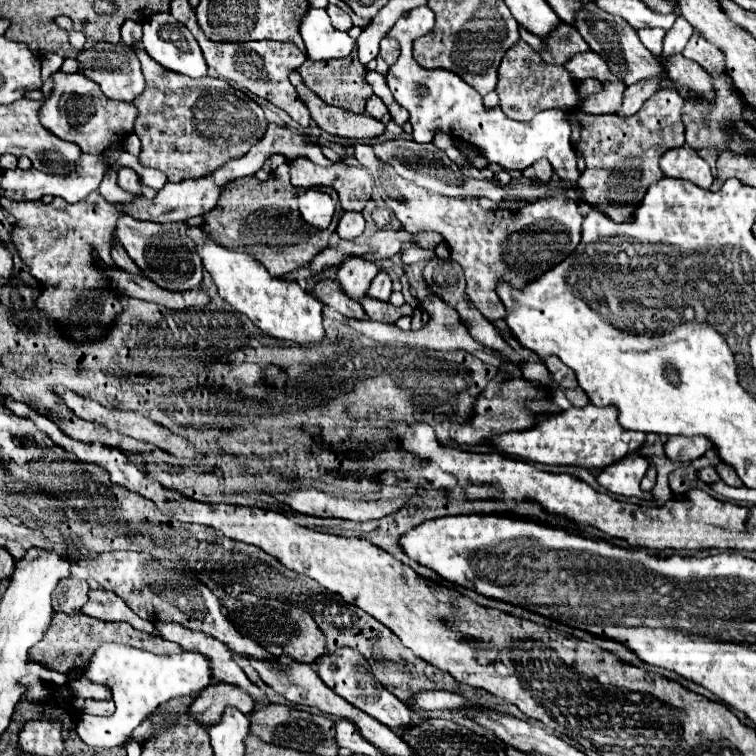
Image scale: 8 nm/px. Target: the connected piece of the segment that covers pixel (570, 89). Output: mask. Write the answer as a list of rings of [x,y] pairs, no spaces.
[[[518,40],[502,58],[498,66],[496,92],[500,98],[502,112],[516,122],[530,122],[538,112],[548,108],[574,108],[578,98],[570,74],[562,66],[544,64],[524,40]]]

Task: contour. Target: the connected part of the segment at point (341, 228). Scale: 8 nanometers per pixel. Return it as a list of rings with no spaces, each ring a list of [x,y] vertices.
[[[344,212],[340,222],[338,222],[338,228],[336,228],[336,234],[342,238],[342,240],[354,240],[358,238],[362,232],[364,232],[364,218],[360,212]]]

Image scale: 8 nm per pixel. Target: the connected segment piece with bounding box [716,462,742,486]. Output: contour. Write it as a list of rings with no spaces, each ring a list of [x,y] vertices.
[[[720,462],[716,466],[716,472],[718,476],[728,484],[728,486],[742,486],[742,480],[736,476],[736,472],[730,468],[730,466],[724,466],[724,462]]]

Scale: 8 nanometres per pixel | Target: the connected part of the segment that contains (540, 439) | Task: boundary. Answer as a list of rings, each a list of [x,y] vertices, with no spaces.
[[[588,404],[586,408],[568,408],[566,412],[540,418],[532,428],[524,432],[494,436],[494,438],[488,438],[488,442],[498,452],[520,456],[522,460],[530,460],[530,462],[540,462],[550,466],[606,468],[608,464],[638,452],[644,442],[644,434],[624,430],[618,424],[616,408],[612,406],[596,408],[594,404]]]

